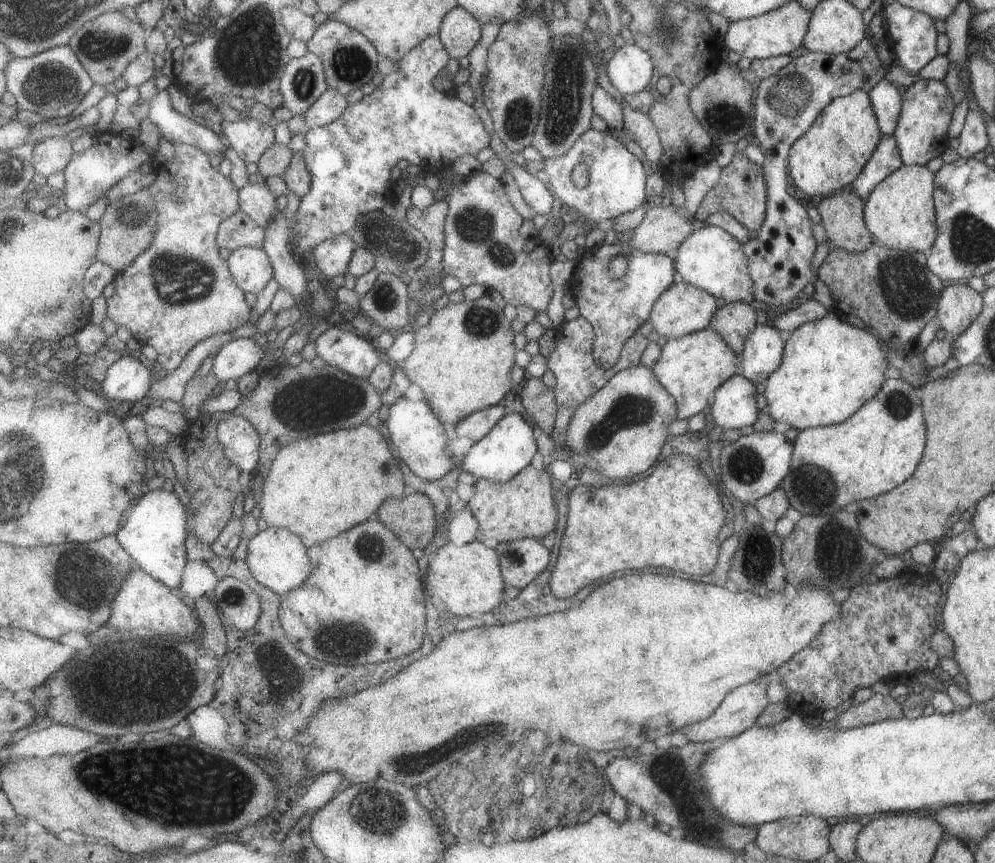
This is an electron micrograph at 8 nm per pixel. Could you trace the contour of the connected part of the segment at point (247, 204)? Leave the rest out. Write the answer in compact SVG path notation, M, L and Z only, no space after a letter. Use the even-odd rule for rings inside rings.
M262 180L257 184L246 184L240 189L240 210L246 212L265 230L273 217L278 215L277 198Z

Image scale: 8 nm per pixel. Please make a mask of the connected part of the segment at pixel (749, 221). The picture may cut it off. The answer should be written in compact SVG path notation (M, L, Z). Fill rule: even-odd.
M742 151L732 154L731 161L720 168L719 182L701 199L699 203L699 220L705 220L713 213L731 215L745 228L757 232L763 224L766 209L766 186L762 168L753 164Z

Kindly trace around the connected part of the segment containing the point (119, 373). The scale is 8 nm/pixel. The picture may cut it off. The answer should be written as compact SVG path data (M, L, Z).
M123 355L107 373L101 389L105 399L124 408L134 402L143 400L152 394L153 372L151 368L131 355Z

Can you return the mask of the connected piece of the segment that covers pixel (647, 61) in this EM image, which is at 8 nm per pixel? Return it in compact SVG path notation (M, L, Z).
M635 44L616 48L605 70L612 86L623 96L647 89L654 76L652 57Z

